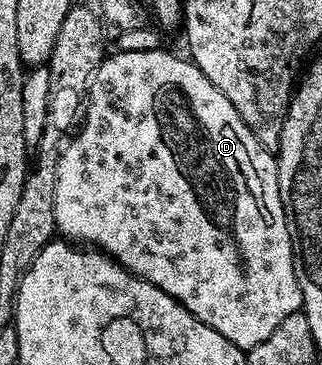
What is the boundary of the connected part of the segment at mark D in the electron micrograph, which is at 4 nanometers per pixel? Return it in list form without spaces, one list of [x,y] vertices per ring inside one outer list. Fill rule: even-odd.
[[[168,49],[109,53],[99,69],[95,69],[93,78],[89,80],[83,122],[61,149],[59,177],[55,181],[55,221],[58,232],[66,240],[77,245],[88,245],[108,255],[119,266],[126,267],[132,275],[163,289],[163,293],[182,303],[196,319],[211,325],[215,333],[227,337],[227,341],[239,348],[248,349],[259,345],[259,341],[267,341],[267,337],[271,337],[271,333],[275,333],[275,328],[283,322],[283,317],[291,317],[291,313],[302,310],[301,290],[293,268],[289,226],[285,220],[283,201],[279,197],[274,152],[263,149],[263,145],[255,141],[243,117],[235,113],[235,105],[231,105],[231,101],[227,101],[227,97],[223,97],[223,93],[219,93],[211,81],[207,81],[205,74],[193,64],[192,59],[180,59]]]

